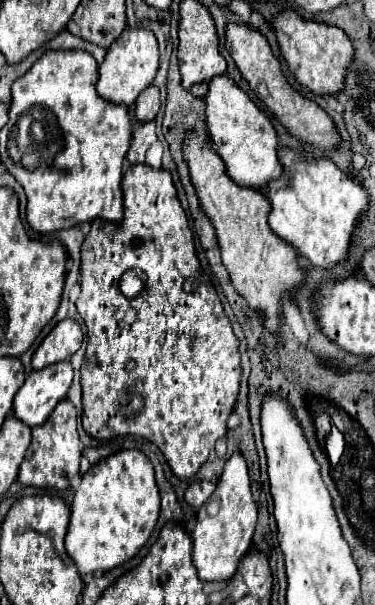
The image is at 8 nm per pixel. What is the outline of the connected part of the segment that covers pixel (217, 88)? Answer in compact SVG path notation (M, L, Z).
M227 73L217 75L209 81L209 91L205 95L205 117L211 143L215 151L221 155L229 177L237 185L261 187L283 173L277 155L279 141L269 117L249 99L249 95Z

